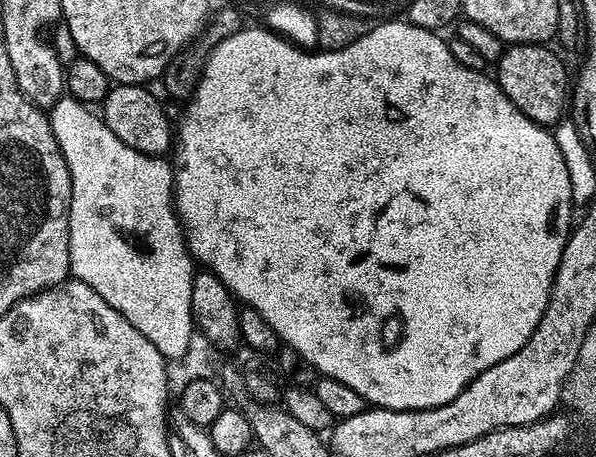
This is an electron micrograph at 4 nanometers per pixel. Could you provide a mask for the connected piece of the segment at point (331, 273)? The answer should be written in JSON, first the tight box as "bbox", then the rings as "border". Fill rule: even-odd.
{"bbox":[174,21,574,411],"border":[[[384,21],[380,27],[366,33],[360,40],[346,45],[345,48],[337,51],[321,50],[320,55],[312,55],[316,53],[301,49],[267,26],[245,26],[243,31],[234,33],[234,37],[226,37],[210,53],[200,82],[196,84],[196,93],[187,100],[185,107],[188,108],[185,109],[184,116],[180,119],[180,127],[178,123],[178,130],[174,135],[174,152],[176,151],[176,159],[180,162],[174,167],[174,210],[188,244],[188,253],[193,260],[203,270],[216,275],[218,281],[222,281],[222,285],[226,285],[226,289],[230,289],[233,297],[243,306],[252,307],[258,313],[262,313],[266,325],[270,325],[270,329],[278,333],[281,344],[293,347],[298,354],[306,357],[306,361],[310,361],[310,365],[314,365],[314,369],[321,376],[342,381],[342,385],[350,385],[350,389],[354,389],[354,393],[361,395],[369,404],[389,407],[395,411],[421,411],[454,401],[454,397],[458,397],[458,393],[462,393],[462,389],[466,389],[486,369],[498,365],[498,361],[506,361],[506,357],[518,353],[518,349],[522,349],[526,341],[530,341],[538,321],[542,321],[546,313],[552,282],[562,261],[562,249],[574,226],[574,218],[572,219],[574,189],[570,185],[570,172],[566,169],[562,149],[558,149],[556,144],[555,134],[547,126],[526,117],[526,113],[522,113],[522,109],[518,109],[518,105],[514,105],[514,101],[506,97],[506,93],[491,74],[466,69],[466,65],[462,65],[454,57],[451,46],[447,42],[443,43],[440,37],[437,32],[428,31],[425,27],[416,27],[407,21],[401,23]]]}

